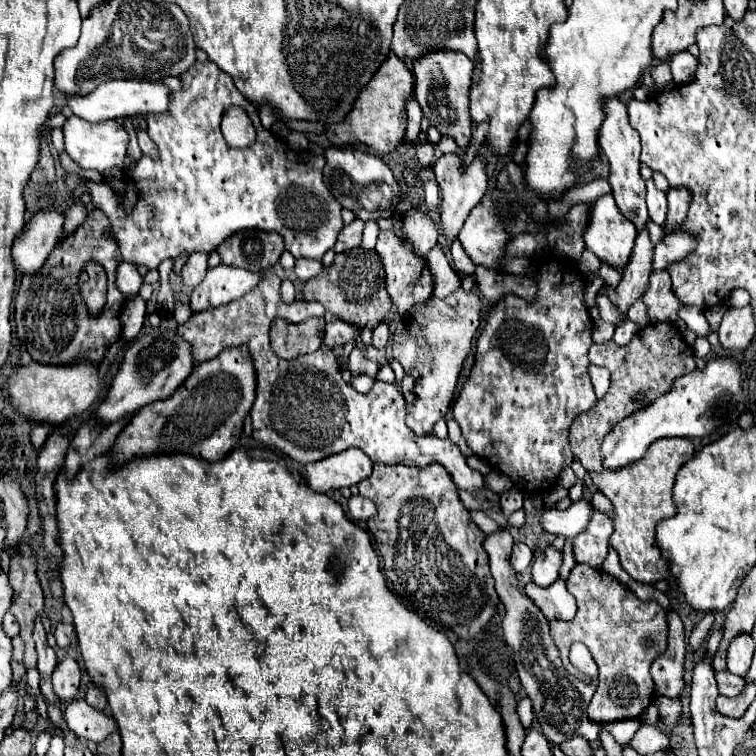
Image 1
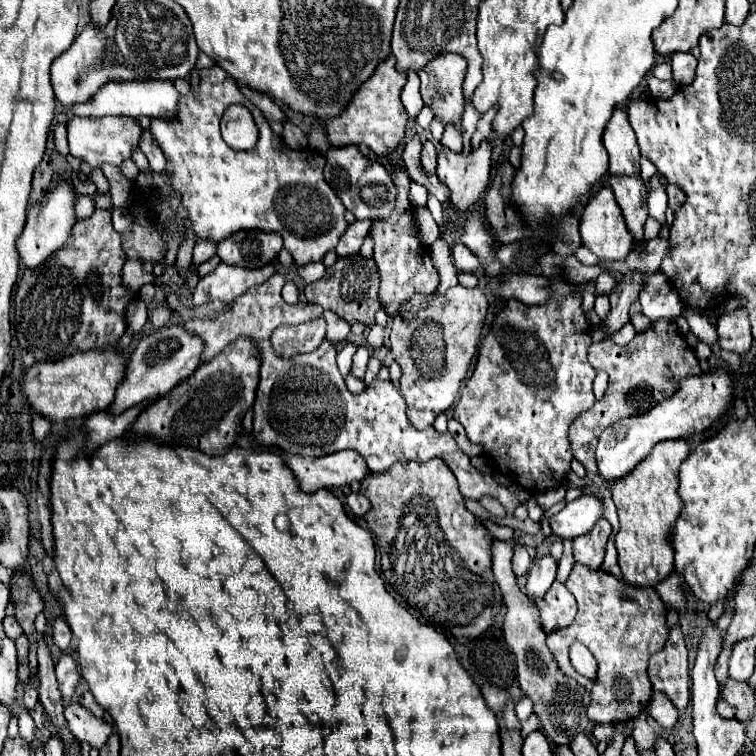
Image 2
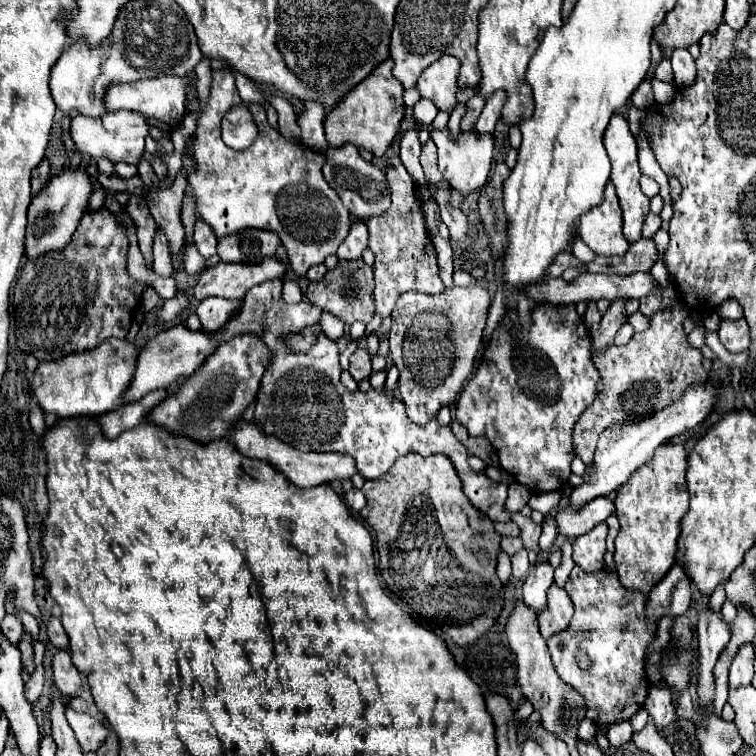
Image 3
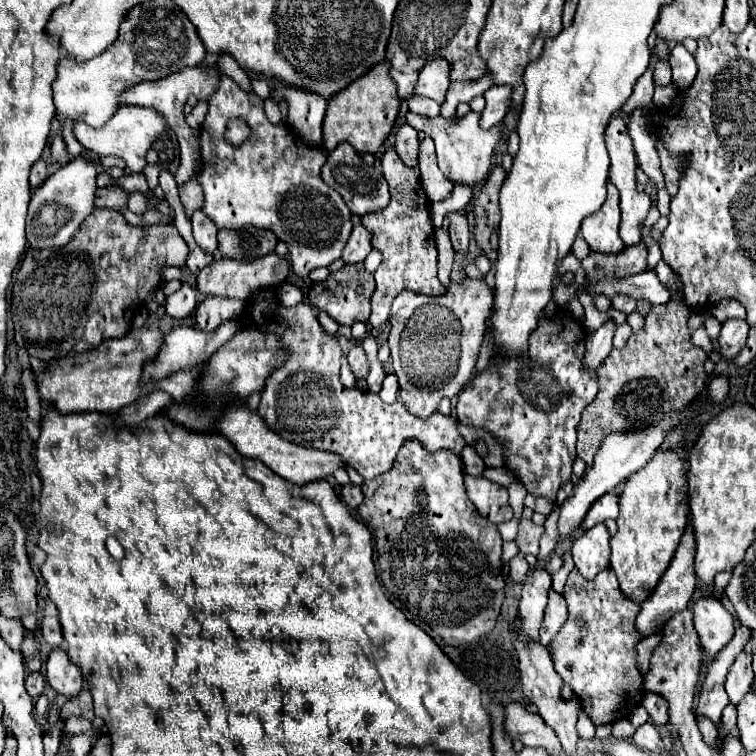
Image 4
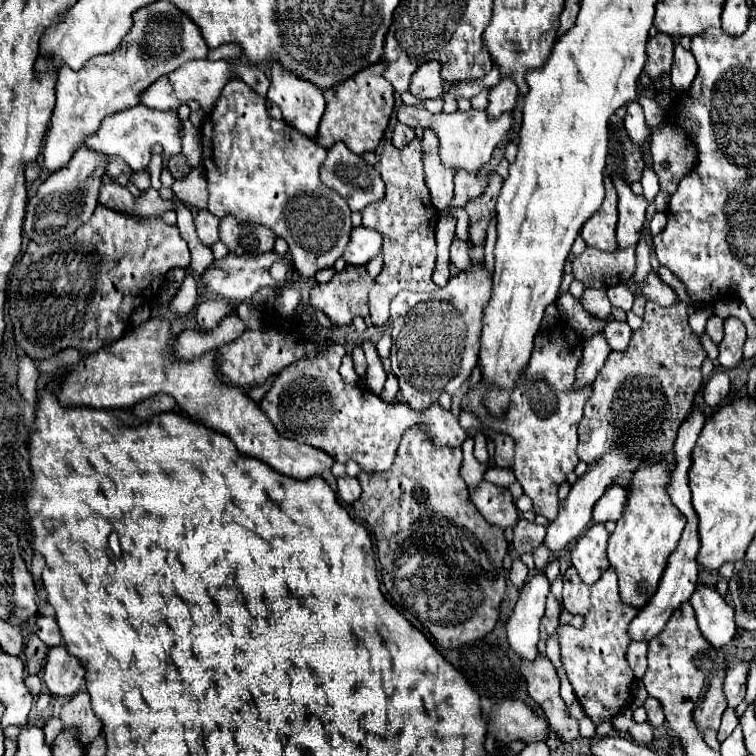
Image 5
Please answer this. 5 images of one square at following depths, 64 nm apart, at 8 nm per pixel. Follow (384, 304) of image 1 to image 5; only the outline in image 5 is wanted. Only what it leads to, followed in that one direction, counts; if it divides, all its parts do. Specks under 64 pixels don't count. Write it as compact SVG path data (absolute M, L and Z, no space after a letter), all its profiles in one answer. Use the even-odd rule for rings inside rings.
M346 266L342 272L336 272L330 282L316 284L310 290L310 304L314 310L322 310L336 326L346 326L354 316L368 316L368 292L372 286L374 278L368 276L364 266Z

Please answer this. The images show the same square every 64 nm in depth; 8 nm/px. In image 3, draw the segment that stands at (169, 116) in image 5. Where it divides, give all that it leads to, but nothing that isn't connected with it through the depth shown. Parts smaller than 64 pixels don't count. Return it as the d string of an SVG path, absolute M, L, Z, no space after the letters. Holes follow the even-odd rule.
M128 110L102 114L100 118L76 116L76 118L72 118L72 126L70 126L70 138L76 146L76 152L88 154L94 160L106 158L114 164L126 162L126 164L136 166L144 154L146 136L148 136L148 124L146 124L144 116L140 116L138 112L128 112Z

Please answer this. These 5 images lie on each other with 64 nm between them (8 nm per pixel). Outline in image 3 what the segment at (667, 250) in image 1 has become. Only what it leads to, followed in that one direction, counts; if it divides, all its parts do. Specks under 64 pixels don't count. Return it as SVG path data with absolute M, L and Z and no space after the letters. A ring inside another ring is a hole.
M640 238L636 244L630 246L630 250L626 252L624 258L622 256L612 256L612 258L596 256L596 260L586 266L590 272L600 272L602 264L606 262L608 274L628 276L628 274L636 274L636 272L650 272L652 266L658 262L658 258L660 258L660 254L658 254L656 242Z

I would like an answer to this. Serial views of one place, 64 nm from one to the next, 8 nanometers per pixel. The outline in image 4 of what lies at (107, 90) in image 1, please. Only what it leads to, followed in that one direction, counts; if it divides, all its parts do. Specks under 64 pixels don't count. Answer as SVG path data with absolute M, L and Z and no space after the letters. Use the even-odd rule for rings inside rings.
M198 66L196 68L190 68L188 72L176 72L172 76L164 76L160 80L154 80L154 82L140 82L128 90L124 90L120 96L118 96L118 104L120 106L142 106L142 108L152 108L156 110L160 116L164 116L166 124L170 126L170 130L174 132L174 126L182 124L182 114L184 114L184 104L188 100L188 96L198 96L198 98L208 98L210 96L210 88L208 86L214 86L216 88L216 80L220 80L220 72L216 68L208 68L208 70L200 70Z

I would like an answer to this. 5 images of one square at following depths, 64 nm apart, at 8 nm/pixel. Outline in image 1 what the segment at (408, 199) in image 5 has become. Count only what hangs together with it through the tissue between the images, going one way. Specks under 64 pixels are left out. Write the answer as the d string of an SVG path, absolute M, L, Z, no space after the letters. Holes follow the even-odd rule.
M396 220L392 230L380 232L376 252L382 258L382 264L384 264L384 270L386 270L386 284L388 284L388 294L392 298L392 304L398 308L398 314L406 314L406 312L412 312L420 302L430 298L434 280L428 272L426 260L414 254L412 244L402 240L398 236L398 230L400 230L400 220Z

